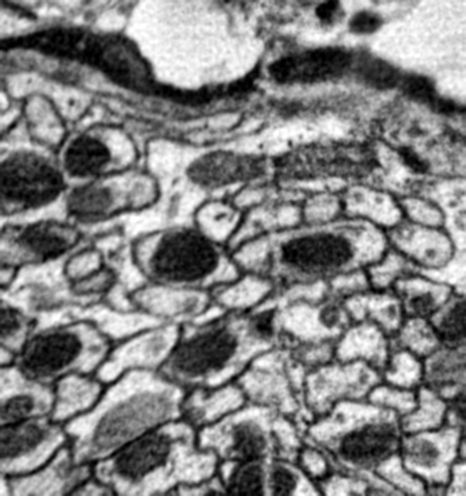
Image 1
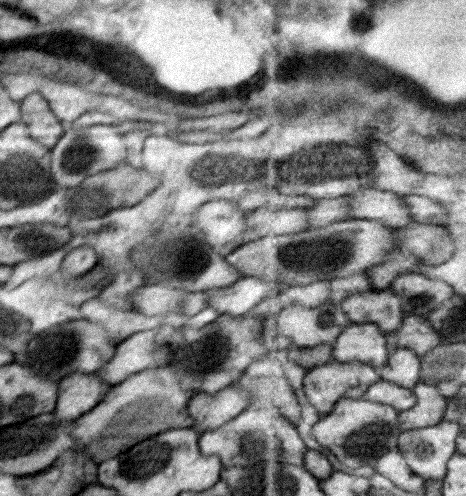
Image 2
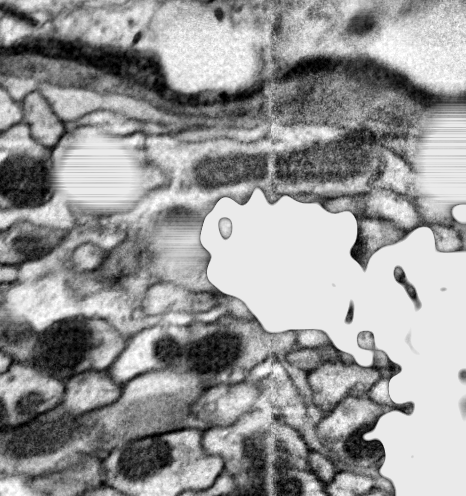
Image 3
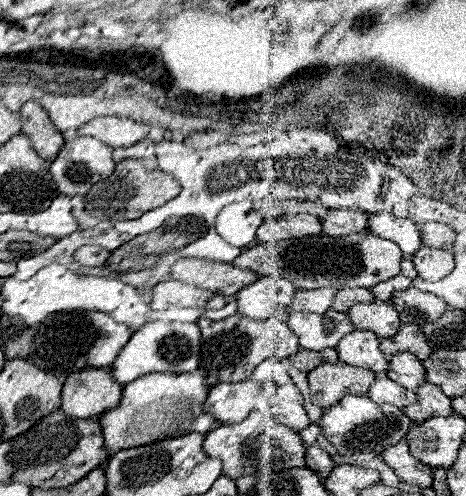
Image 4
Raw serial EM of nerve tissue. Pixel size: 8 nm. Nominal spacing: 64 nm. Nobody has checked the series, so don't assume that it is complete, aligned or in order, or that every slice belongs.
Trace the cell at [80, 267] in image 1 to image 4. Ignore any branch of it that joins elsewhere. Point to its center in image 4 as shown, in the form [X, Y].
[92, 256]

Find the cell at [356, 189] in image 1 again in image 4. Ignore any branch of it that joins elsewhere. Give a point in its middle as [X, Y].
[399, 229]

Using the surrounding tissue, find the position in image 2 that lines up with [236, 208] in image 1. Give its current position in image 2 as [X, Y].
[233, 211]

